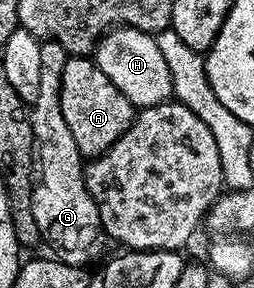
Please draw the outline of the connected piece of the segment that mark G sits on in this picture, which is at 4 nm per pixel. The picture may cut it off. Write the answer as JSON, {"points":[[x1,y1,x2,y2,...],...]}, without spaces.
{"points":[[41,42,41,86,35,103,29,108,31,125,37,145,37,183,31,199,33,218,37,218,39,235,52,248,54,255,63,264,83,268,95,252,95,243,103,232,103,223,97,206,87,189,85,160,79,155,73,133,65,126,65,114,61,114,61,74,69,59,60,43]]}

